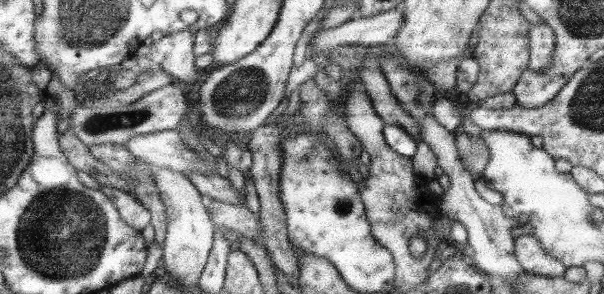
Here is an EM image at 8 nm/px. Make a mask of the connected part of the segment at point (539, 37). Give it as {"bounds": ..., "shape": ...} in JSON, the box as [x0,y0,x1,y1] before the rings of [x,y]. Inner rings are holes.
{"bounds":[528,22,555,72],"shape":[[[545,22],[531,24],[528,35],[530,54],[528,68],[533,72],[545,72],[547,64],[551,64],[551,54],[555,48],[553,29]]]}

